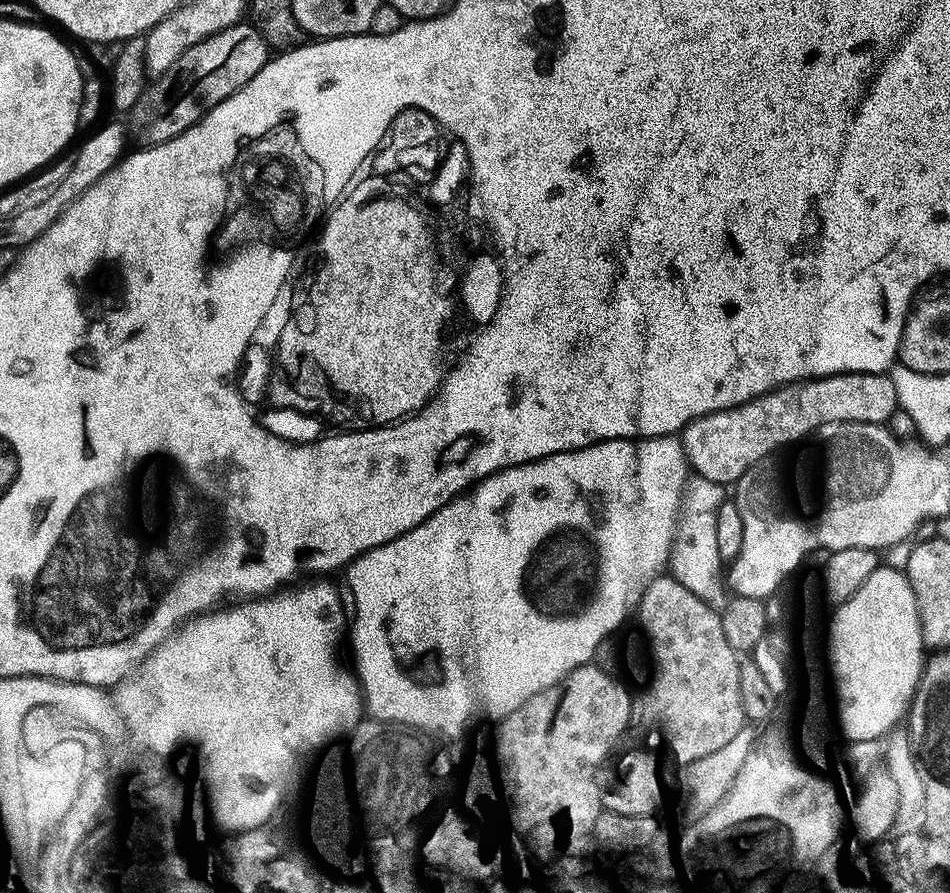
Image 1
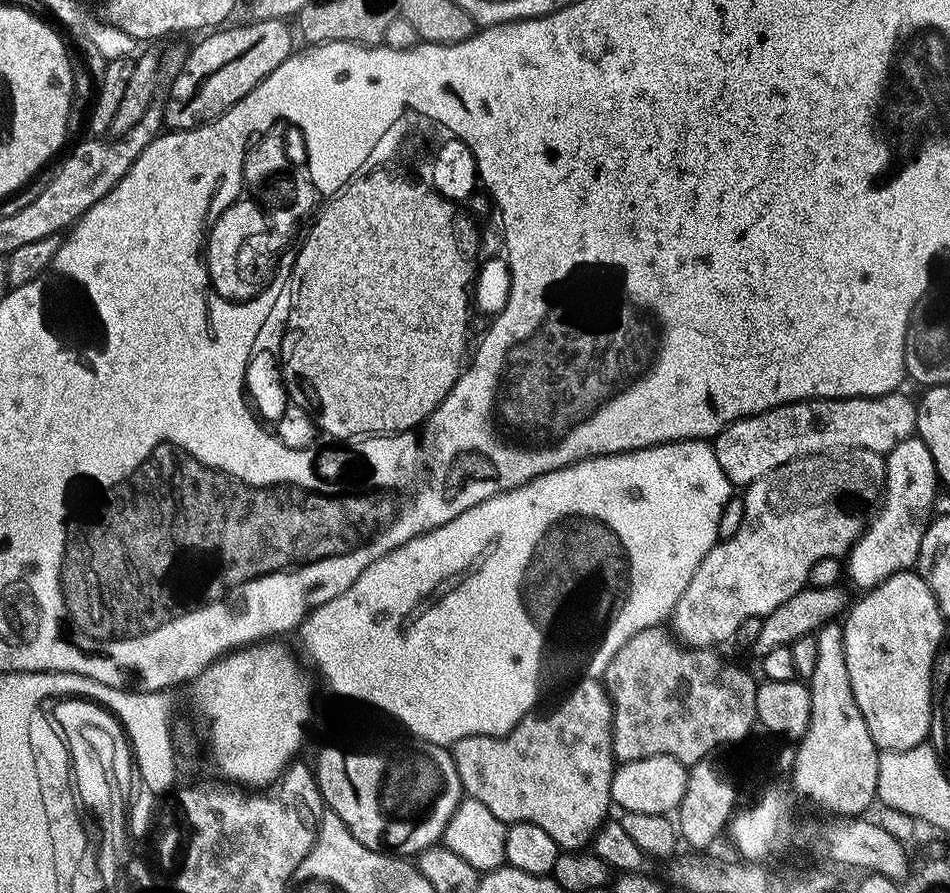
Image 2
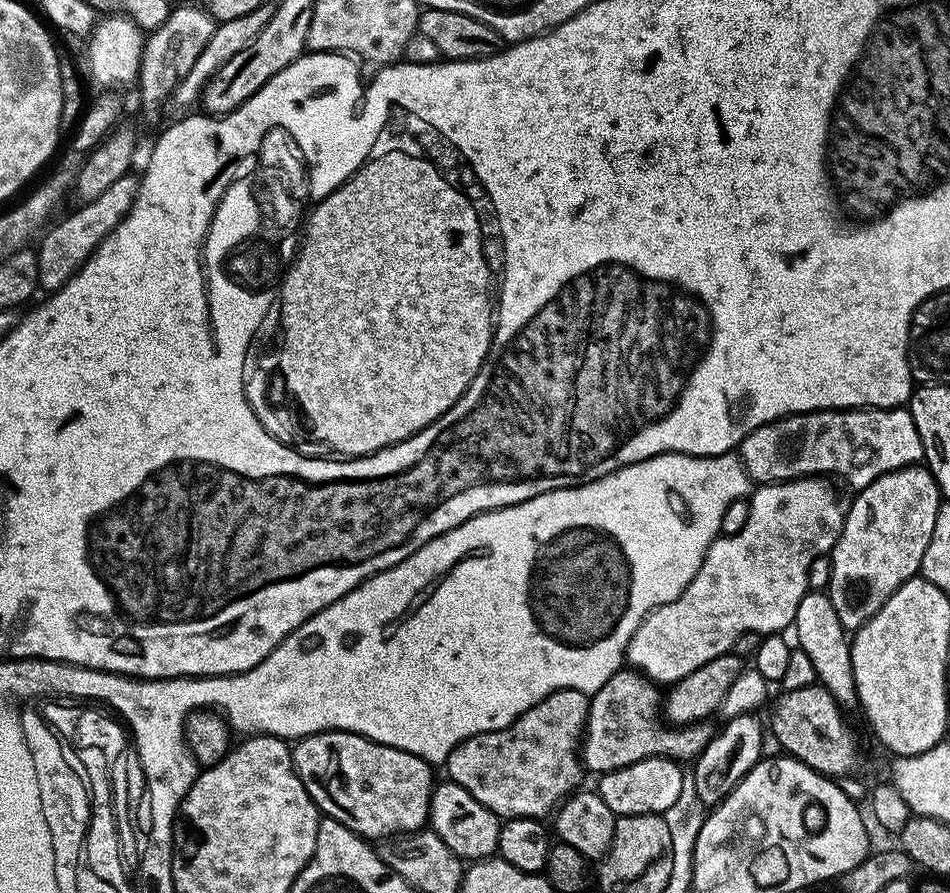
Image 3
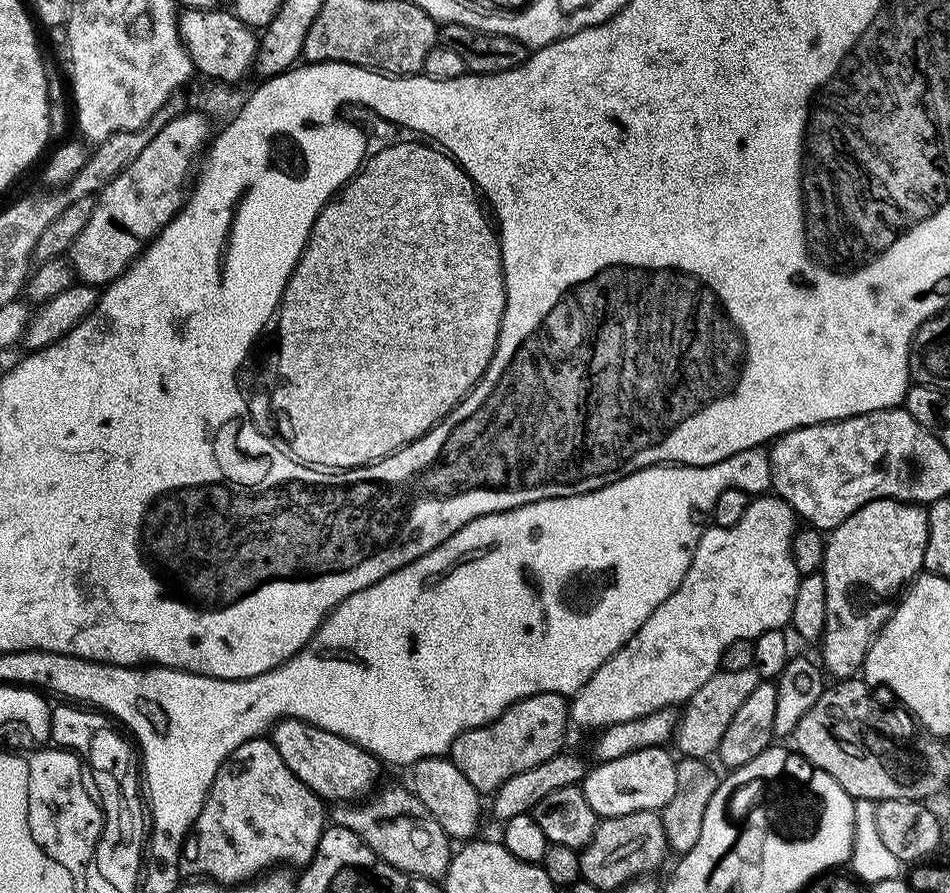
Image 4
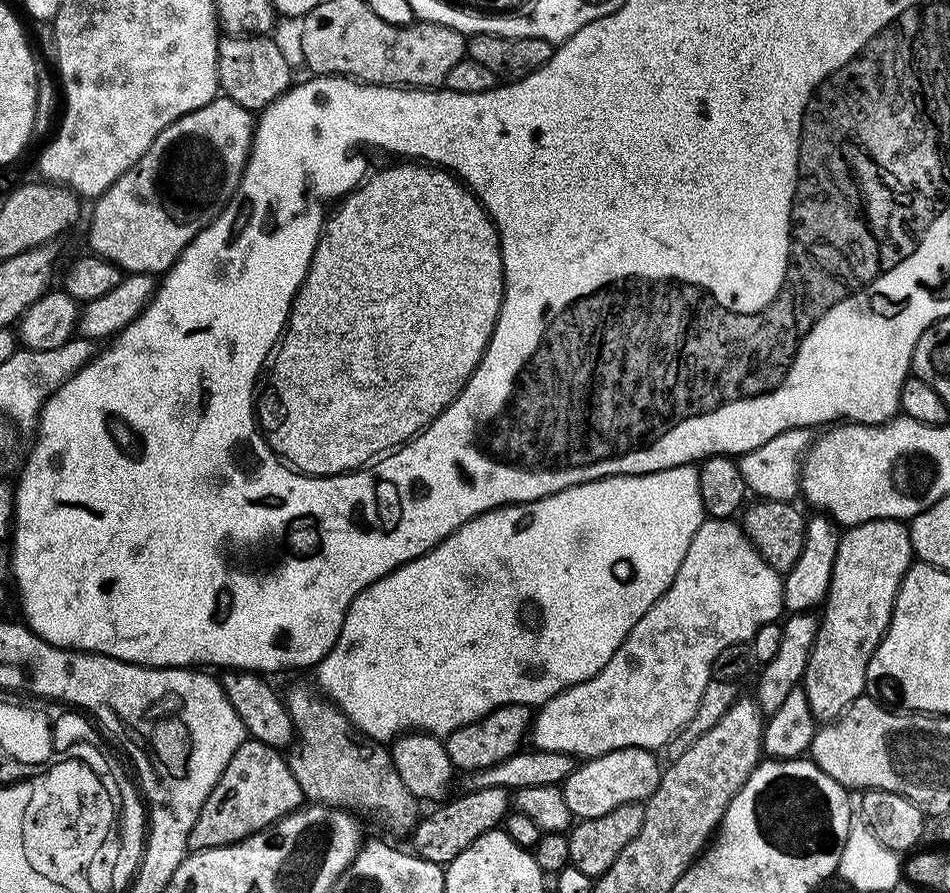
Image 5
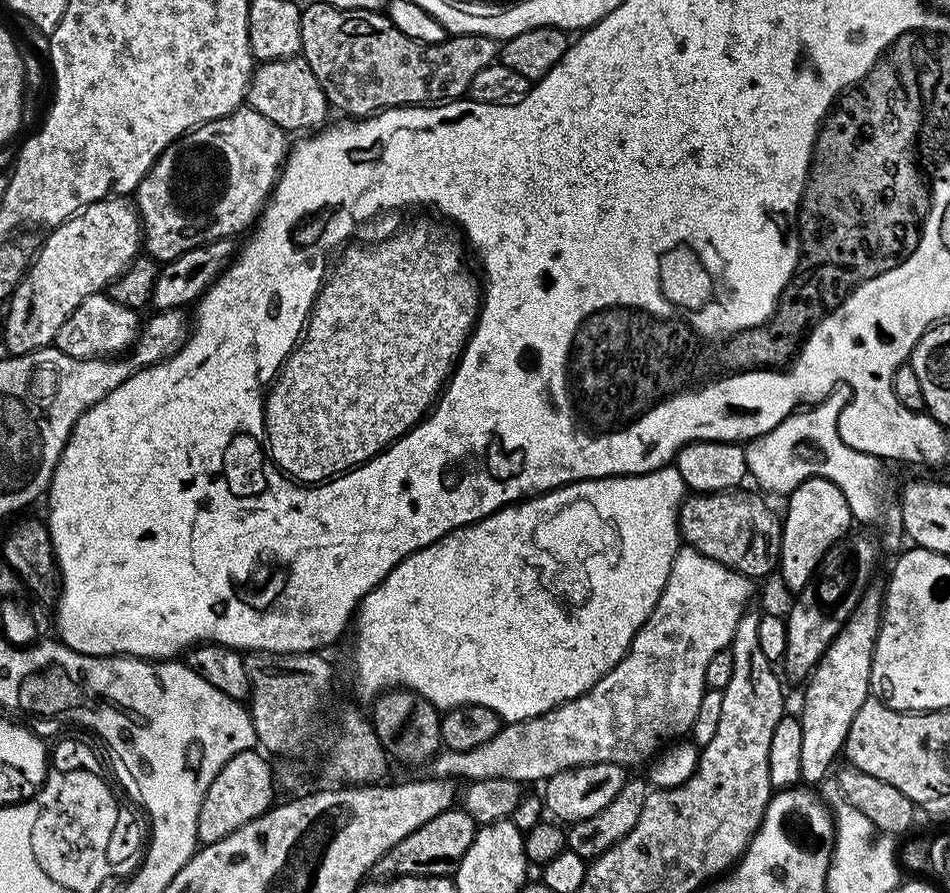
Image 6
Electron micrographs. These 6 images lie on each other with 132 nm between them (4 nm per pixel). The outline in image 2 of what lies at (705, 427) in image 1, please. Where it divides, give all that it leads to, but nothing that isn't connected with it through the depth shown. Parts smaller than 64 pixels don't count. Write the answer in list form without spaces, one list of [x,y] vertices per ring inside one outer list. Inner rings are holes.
[[[897,390],[894,392],[887,392],[884,396],[842,396],[839,398],[795,400],[789,404],[779,404],[777,408],[768,408],[765,412],[757,412],[755,416],[744,416],[740,420],[735,420],[733,424],[726,425],[725,428],[714,437],[714,447],[716,450],[716,457],[718,458],[718,466],[722,466],[726,478],[733,484],[733,486],[740,486],[740,484],[741,486],[747,486],[755,482],[758,478],[762,478],[762,474],[770,474],[770,470],[774,470],[786,462],[797,460],[803,456],[813,456],[814,454],[847,450],[849,448],[865,448],[866,450],[874,450],[875,452],[886,454],[891,448],[898,446],[898,442],[907,440],[916,430],[916,404],[913,403],[913,401],[908,401],[902,393],[903,391]]]

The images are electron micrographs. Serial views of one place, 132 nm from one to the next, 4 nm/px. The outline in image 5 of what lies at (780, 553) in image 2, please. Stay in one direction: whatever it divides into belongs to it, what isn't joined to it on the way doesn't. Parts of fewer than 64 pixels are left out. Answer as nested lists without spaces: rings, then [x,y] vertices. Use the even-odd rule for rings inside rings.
[[[705,519],[704,524],[698,526],[698,534],[694,534],[694,538],[690,538],[690,550],[686,550],[686,558],[682,558],[682,566],[678,566],[678,574],[674,578],[674,582],[670,582],[670,586],[664,591],[662,598],[658,598],[658,602],[654,602],[654,606],[650,606],[650,610],[646,610],[646,614],[642,614],[642,618],[638,618],[638,626],[634,626],[634,630],[630,630],[630,634],[622,642],[622,646],[618,650],[614,650],[614,658],[610,658],[610,662],[606,662],[606,666],[602,666],[602,670],[593,680],[587,680],[581,684],[576,684],[573,688],[567,688],[554,698],[550,698],[535,713],[530,729],[531,747],[542,752],[561,752],[573,758],[604,756],[608,752],[622,750],[623,748],[663,749],[680,729],[687,726],[695,711],[698,710],[702,692],[706,689],[708,681],[712,679],[714,658],[718,658],[718,654],[722,654],[722,650],[726,650],[726,646],[748,644],[752,635],[762,626],[777,623],[781,619],[780,612],[783,613],[784,611],[784,581],[782,576],[763,560],[762,554],[751,543],[743,527],[735,519]]]

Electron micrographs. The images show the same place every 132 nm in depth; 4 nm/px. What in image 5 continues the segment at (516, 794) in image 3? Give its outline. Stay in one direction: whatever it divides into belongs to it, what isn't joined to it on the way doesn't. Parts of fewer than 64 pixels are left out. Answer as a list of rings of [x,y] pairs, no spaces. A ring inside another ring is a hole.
[[[507,704],[496,708],[481,720],[475,720],[473,724],[467,724],[454,730],[444,740],[444,749],[446,754],[450,754],[453,769],[460,771],[461,768],[465,774],[471,774],[510,759],[525,747],[533,719],[534,712],[529,705]]]

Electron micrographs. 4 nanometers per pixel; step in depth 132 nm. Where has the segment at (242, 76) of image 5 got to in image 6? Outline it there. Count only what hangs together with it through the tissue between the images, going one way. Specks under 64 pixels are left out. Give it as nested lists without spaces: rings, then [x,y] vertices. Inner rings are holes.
[[[303,55],[257,63],[252,69],[245,101],[247,107],[258,110],[264,118],[269,118],[270,122],[274,122],[285,132],[319,129],[327,121],[328,112],[330,113],[325,92],[314,76],[314,70],[310,70],[310,66],[304,61]]]

